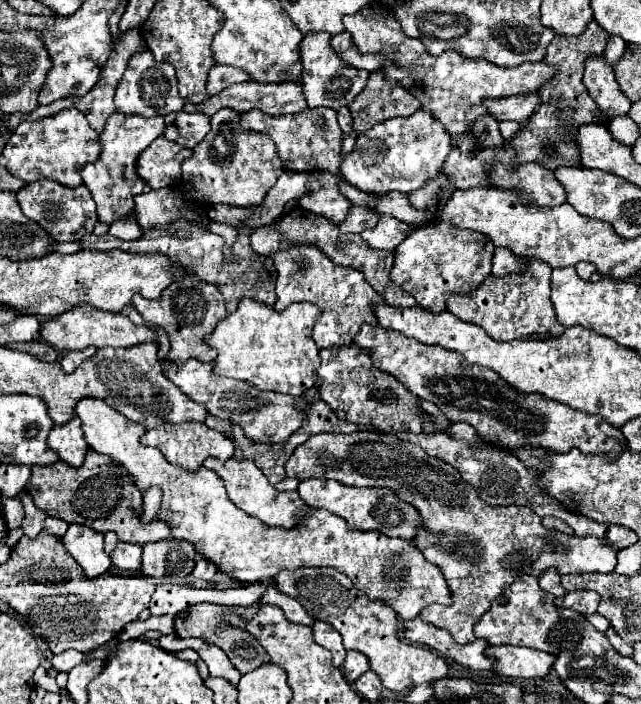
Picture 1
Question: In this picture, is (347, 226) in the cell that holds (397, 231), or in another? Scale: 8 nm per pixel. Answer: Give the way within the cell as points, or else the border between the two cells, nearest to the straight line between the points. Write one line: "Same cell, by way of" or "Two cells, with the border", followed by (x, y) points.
Two cells, with the border (360, 234), (362, 233), (362, 231), (365, 231), (366, 229), (371, 229), (372, 227), (375, 227), (375, 222), (378, 222), (380, 220), (380, 215)

